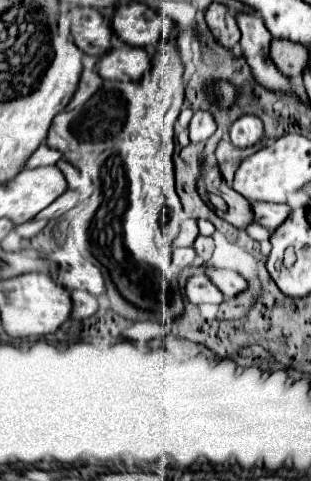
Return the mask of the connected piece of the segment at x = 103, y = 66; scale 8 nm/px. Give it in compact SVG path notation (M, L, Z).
M131 45L109 49L97 61L97 73L101 79L115 81L139 81L147 67L151 67L151 55L143 47Z

